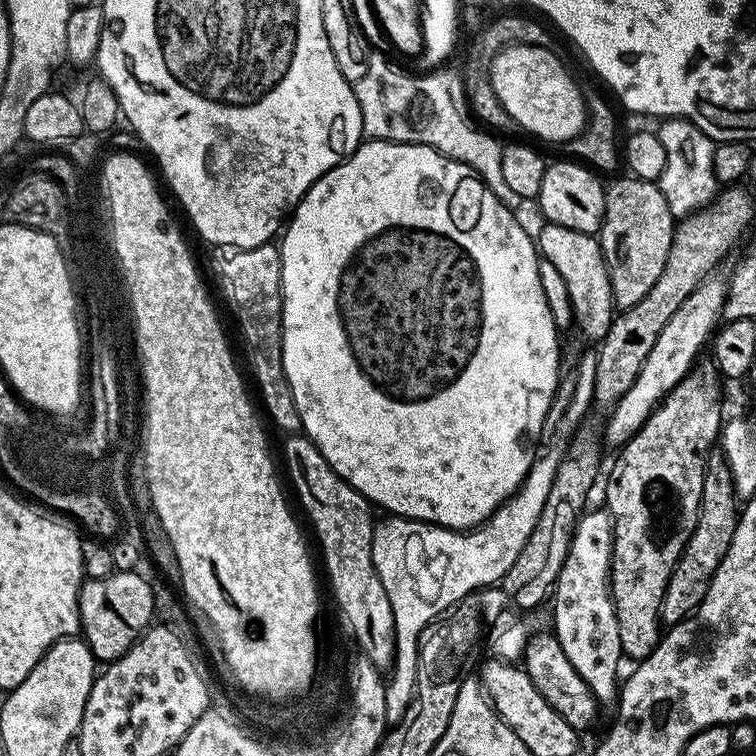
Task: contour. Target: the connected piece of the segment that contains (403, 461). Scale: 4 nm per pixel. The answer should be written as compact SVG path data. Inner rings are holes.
M373 140L361 143L360 147L348 159L338 166L334 166L301 198L295 212L291 213L286 227L283 229L284 241L279 241L278 247L282 258L282 290L284 295L284 309L282 310L282 326L284 327L284 345L282 346L282 362L288 385L294 398L294 406L298 406L300 426L303 435L313 440L318 450L326 458L326 462L337 472L340 477L354 490L358 490L377 509L385 508L385 513L393 516L404 516L407 520L424 520L428 524L441 524L443 528L457 530L471 530L479 528L488 517L493 516L510 497L519 492L528 471L538 455L536 443L541 443L544 435L544 423L552 400L561 387L560 380L560 336L554 318L550 314L550 306L546 306L546 294L542 290L542 282L538 274L538 266L542 259L533 236L520 225L517 213L508 208L484 184L483 180L475 174L470 174L470 169L462 162L443 156L437 148L425 144L396 144L392 140ZM316 288L336 288L336 292L320 292L316 296Z

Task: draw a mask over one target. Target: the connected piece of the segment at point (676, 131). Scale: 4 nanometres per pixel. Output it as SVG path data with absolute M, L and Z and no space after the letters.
M664 118L659 121L658 135L666 146L666 170L658 181L673 217L683 218L712 203L718 195L714 166L716 144L694 122L687 118Z

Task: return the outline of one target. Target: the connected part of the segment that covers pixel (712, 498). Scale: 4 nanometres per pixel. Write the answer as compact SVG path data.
M720 454L709 455L708 467L702 482L698 522L694 526L694 534L690 542L686 542L670 574L670 582L666 584L666 594L662 598L660 619L665 625L681 624L706 598L706 590L710 590L710 582L722 558L726 558L726 550L730 550L730 542L734 538L738 519L738 504L736 508L736 503L738 503L736 483L732 481L727 460Z

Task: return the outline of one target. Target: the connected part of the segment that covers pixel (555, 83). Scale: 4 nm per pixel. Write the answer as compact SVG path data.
M512 42L501 47L492 58L488 68L488 77L492 80L492 96L497 100L522 127L544 140L572 140L584 129L586 123L586 96L580 93L578 85L572 81L564 64L551 52L536 42Z

